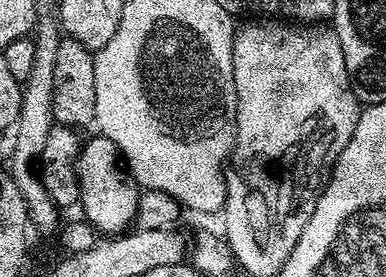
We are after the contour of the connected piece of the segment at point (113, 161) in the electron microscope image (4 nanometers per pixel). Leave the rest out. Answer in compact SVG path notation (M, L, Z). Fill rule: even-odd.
M101 134L83 143L78 151L78 181L82 191L80 209L85 223L102 234L122 234L133 225L134 215L138 212L140 185L130 175L125 163L120 159L118 147L112 138Z

